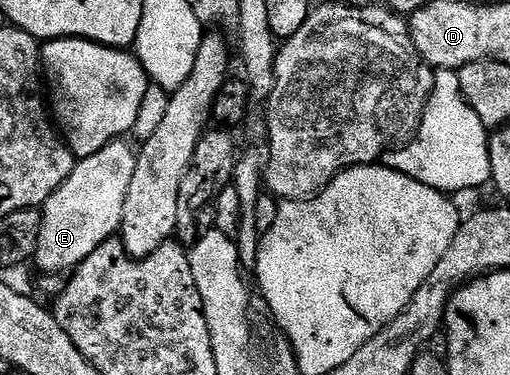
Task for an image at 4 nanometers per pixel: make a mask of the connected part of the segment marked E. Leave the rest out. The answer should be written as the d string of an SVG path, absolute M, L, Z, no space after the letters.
M127 142L106 144L104 148L97 150L97 154L79 160L73 174L69 174L69 178L65 178L63 185L43 203L41 234L37 238L37 250L33 261L34 267L40 268L40 273L70 273L78 264L85 262L85 258L89 258L89 254L93 254L97 246L101 246L119 232L125 210L125 194L129 194L129 182L133 182L137 155L134 147L131 149L129 145L123 143Z

